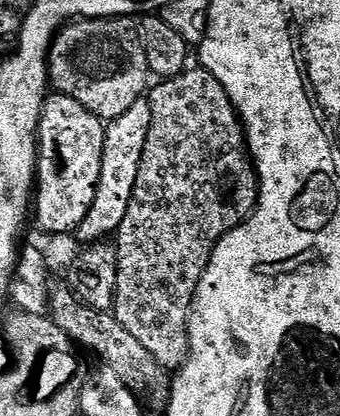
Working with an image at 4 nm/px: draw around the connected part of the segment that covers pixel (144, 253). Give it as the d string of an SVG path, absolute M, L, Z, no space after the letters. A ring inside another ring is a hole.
M190 67L180 75L159 80L149 90L148 100L152 107L152 127L148 127L148 143L144 143L144 155L140 159L140 175L136 175L136 187L132 191L128 215L124 215L116 234L118 286L112 312L121 325L132 331L134 338L140 339L140 343L144 343L144 347L152 351L152 355L163 369L177 371L190 358L190 309L194 305L196 287L212 259L216 243L220 243L220 239L228 235L228 231L232 231L253 215L254 208L258 205L258 172L254 166L254 159L250 156L250 147L246 144L246 130L242 127L238 111L228 99L228 91L224 91L221 83L207 69Z

